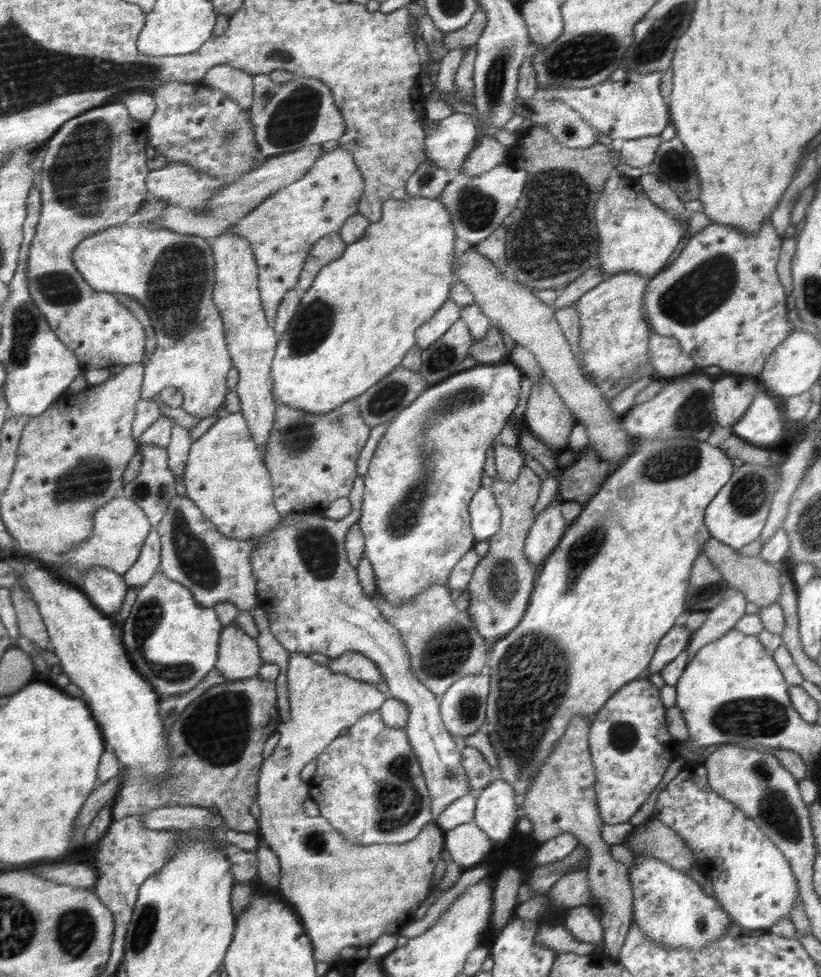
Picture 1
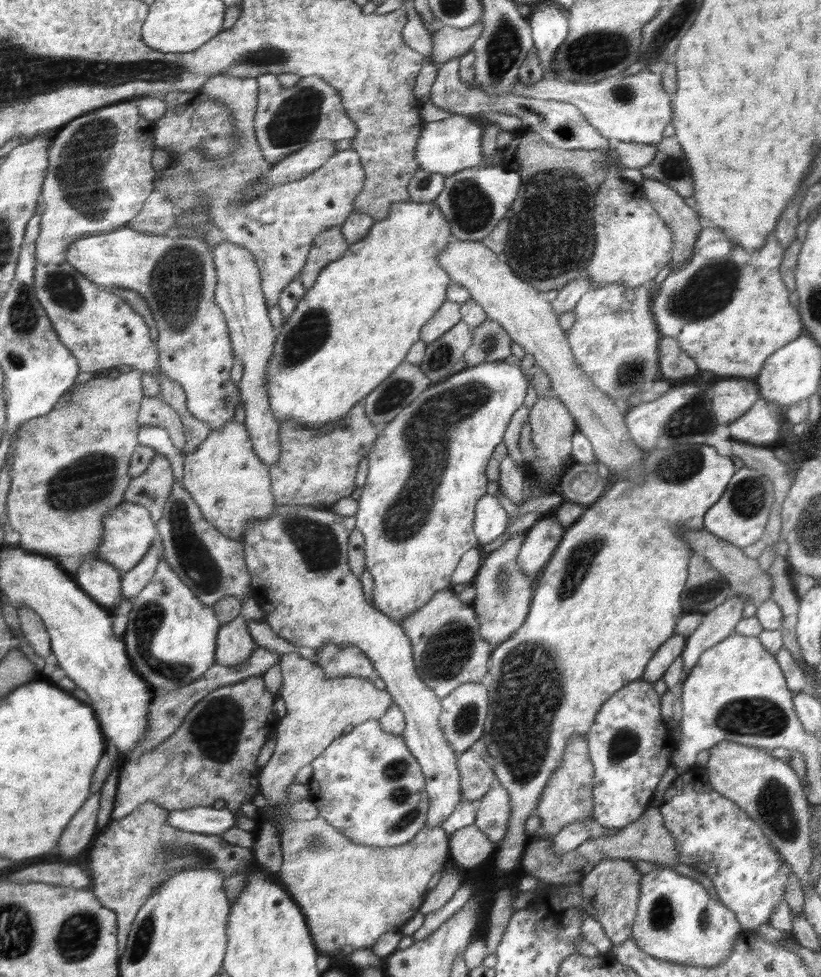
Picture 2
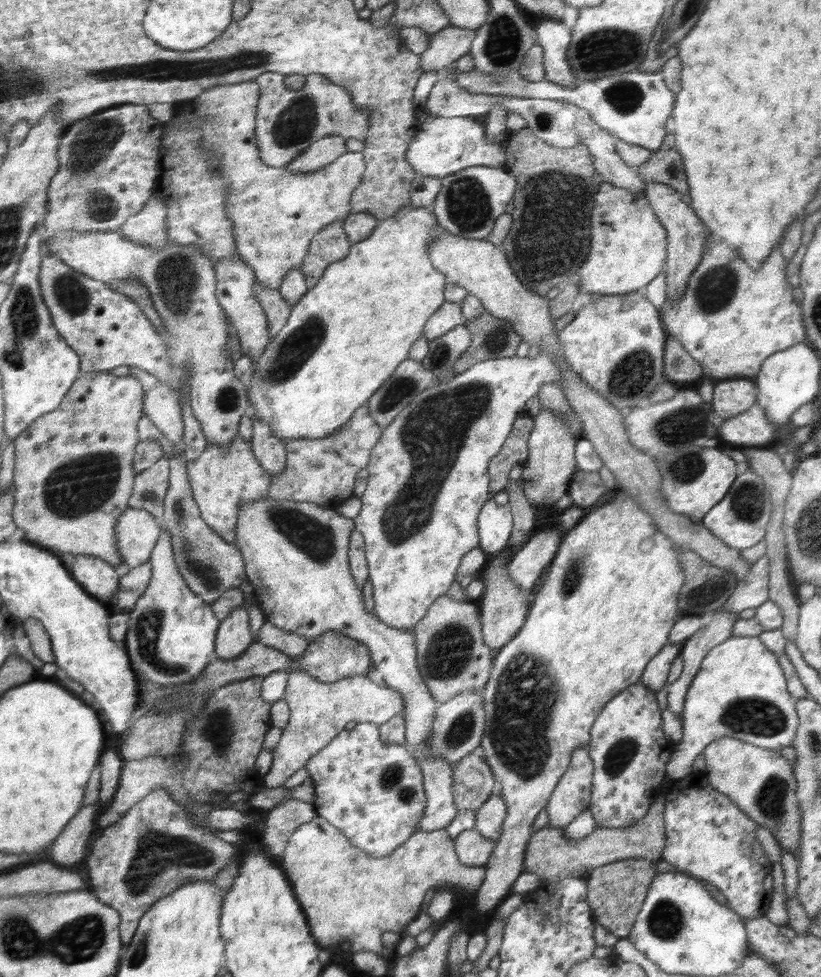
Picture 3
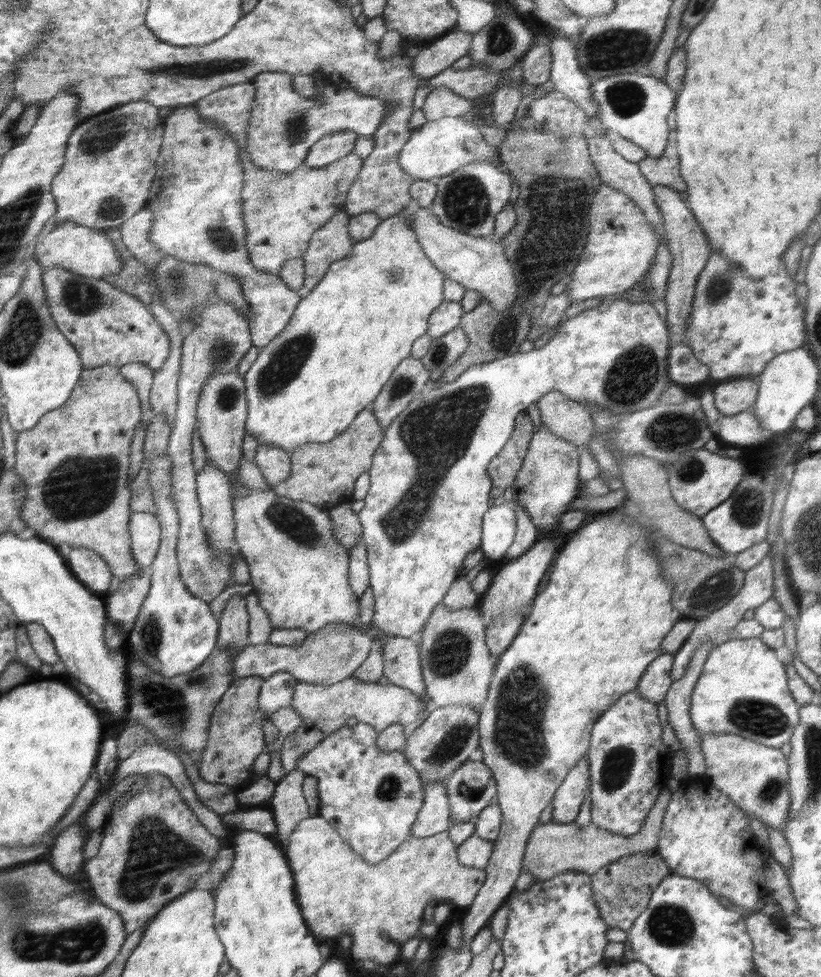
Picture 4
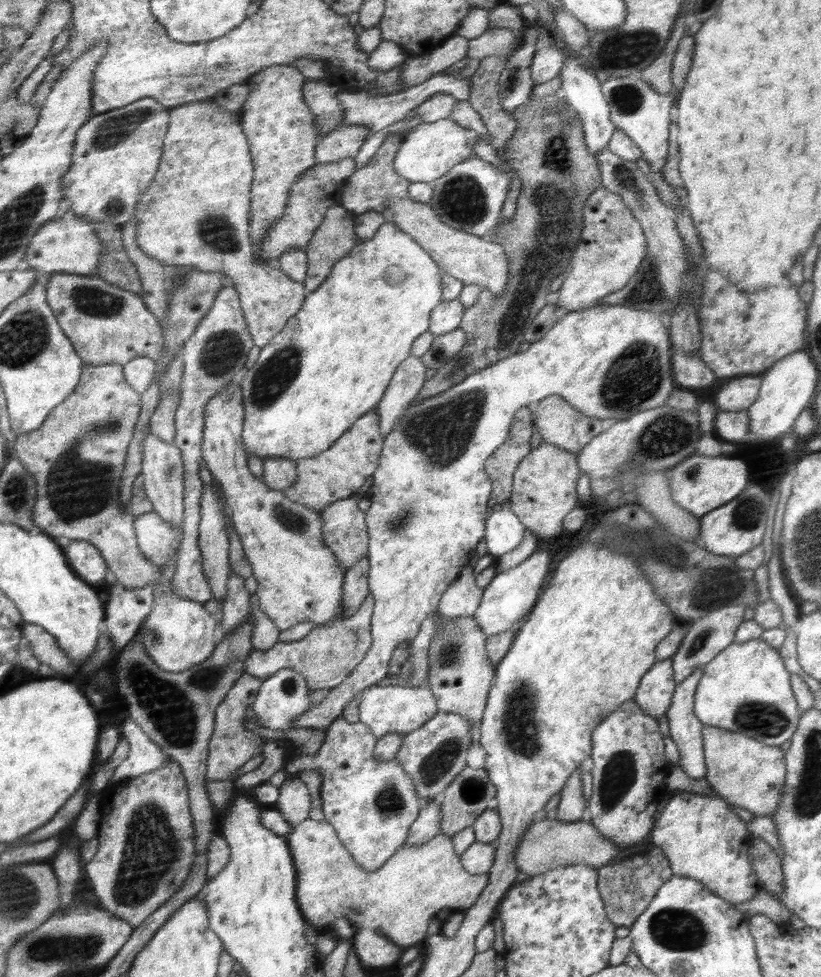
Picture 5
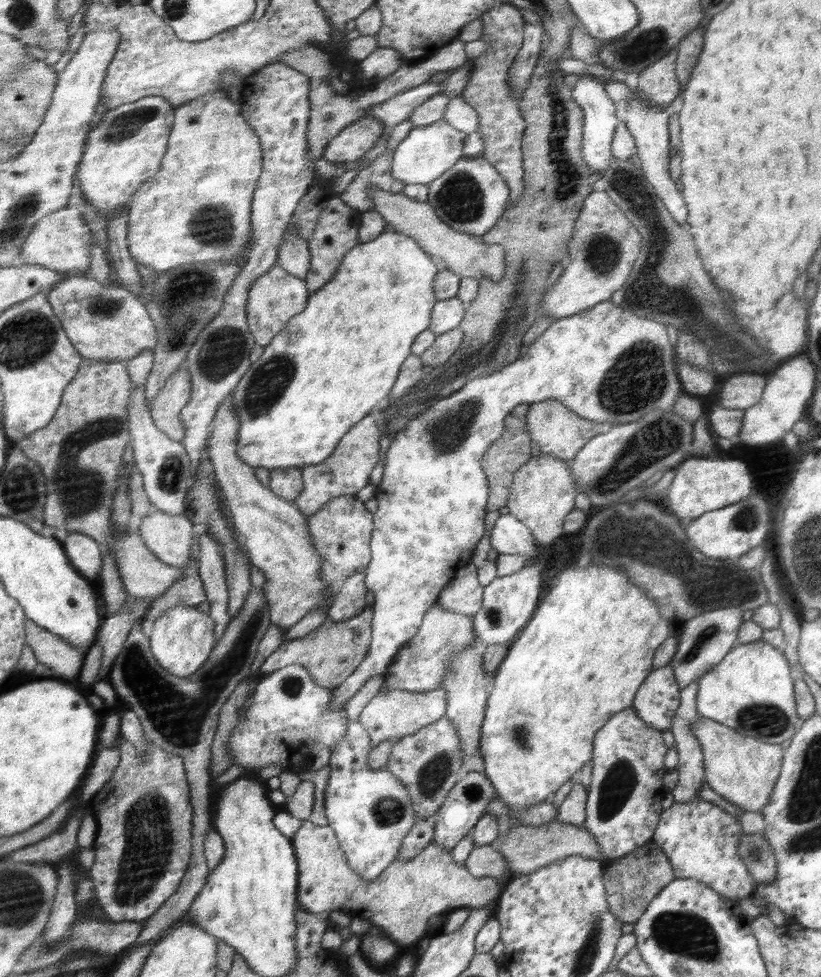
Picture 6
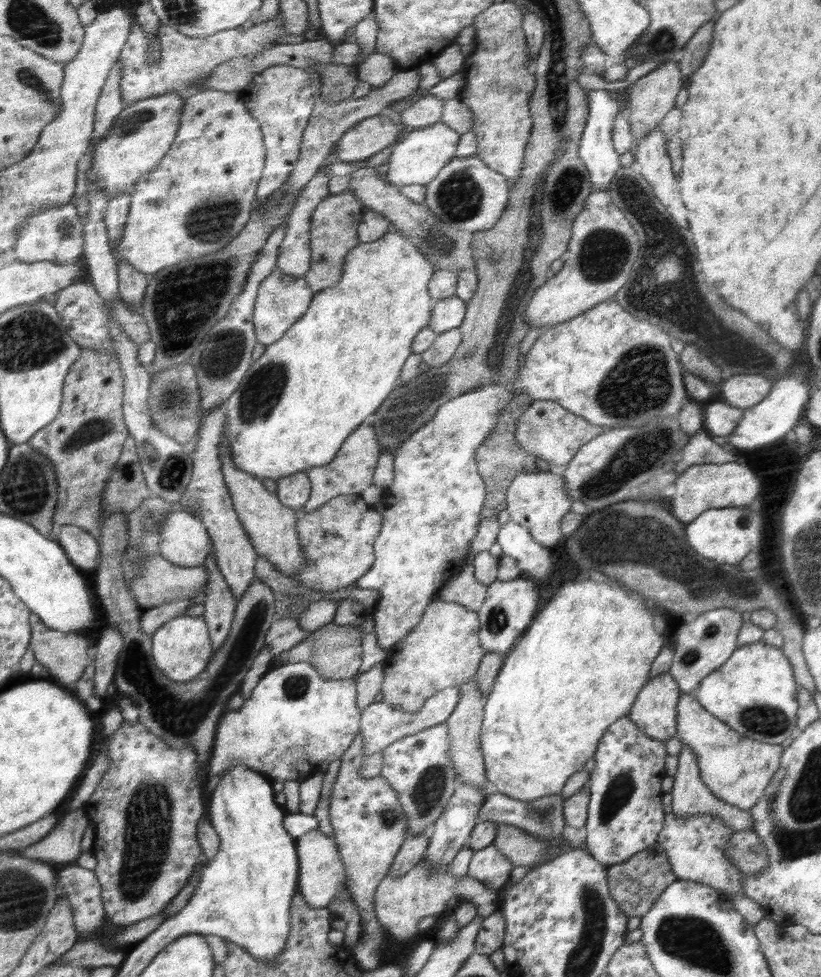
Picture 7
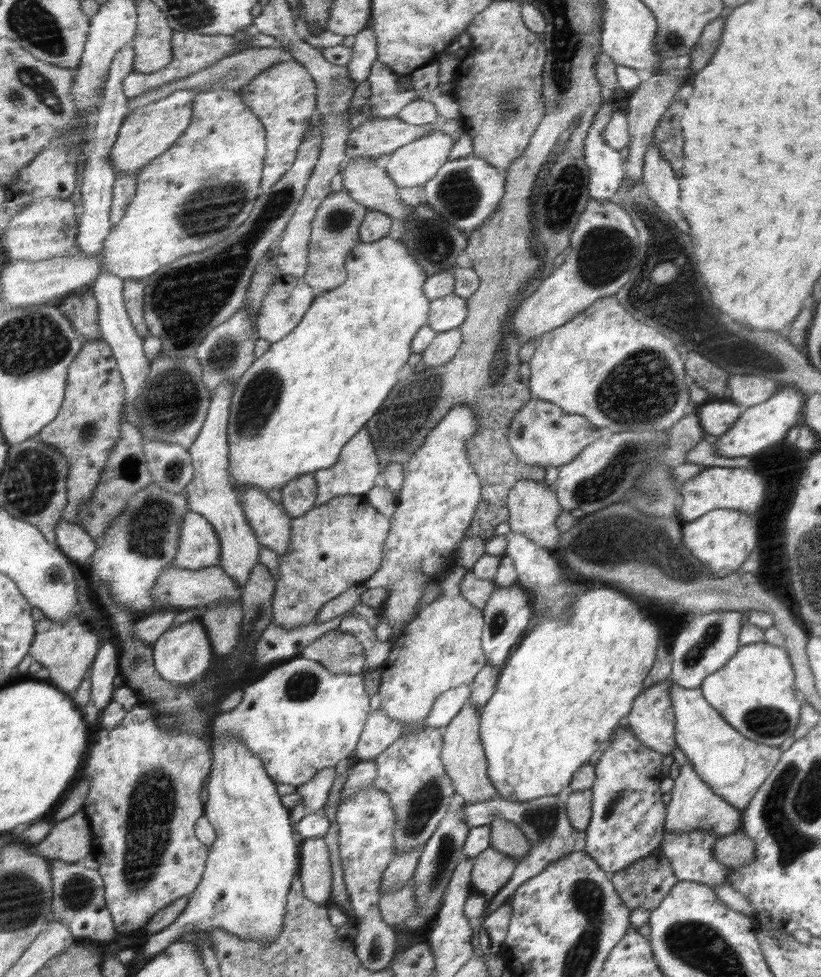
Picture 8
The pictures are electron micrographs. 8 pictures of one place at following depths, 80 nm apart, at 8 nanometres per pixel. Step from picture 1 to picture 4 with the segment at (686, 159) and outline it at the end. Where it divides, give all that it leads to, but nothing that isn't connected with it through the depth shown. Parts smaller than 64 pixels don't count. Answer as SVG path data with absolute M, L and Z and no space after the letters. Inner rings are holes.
M670 131L664 152L658 158L647 156L640 162L639 169L651 185L664 185L685 195L687 184L680 174L680 159L675 138L676 132Z

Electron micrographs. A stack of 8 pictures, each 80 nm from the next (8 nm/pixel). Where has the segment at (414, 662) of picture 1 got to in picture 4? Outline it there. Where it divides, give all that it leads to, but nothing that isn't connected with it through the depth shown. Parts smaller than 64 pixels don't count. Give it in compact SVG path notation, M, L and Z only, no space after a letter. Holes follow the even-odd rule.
M441 602L418 635L423 681L431 707L470 705L478 712L487 700L492 671L498 661L486 643L486 626L477 608L448 610Z

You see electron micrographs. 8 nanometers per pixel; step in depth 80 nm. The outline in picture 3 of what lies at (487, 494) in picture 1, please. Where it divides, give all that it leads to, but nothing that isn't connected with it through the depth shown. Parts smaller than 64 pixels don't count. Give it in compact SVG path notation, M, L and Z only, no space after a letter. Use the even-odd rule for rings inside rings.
M487 502L480 514L480 549L488 558L509 548L509 540L513 532L513 516L509 504Z

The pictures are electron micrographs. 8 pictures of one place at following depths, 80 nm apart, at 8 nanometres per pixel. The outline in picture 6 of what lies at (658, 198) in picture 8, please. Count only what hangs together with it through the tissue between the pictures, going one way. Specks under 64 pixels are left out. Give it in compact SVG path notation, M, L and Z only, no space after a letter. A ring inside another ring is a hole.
M624 79L607 80L603 83L607 95L616 107L616 118L626 124L630 135L634 137L637 155L640 158L640 168L646 180L655 188L656 194L661 198L662 204L668 209L672 218L679 224L686 226L688 209L682 194L678 192L674 180L671 179L669 166L671 161L671 147L669 144L668 120L672 116L670 108L663 109L653 105L648 99L639 97L639 92L629 86Z

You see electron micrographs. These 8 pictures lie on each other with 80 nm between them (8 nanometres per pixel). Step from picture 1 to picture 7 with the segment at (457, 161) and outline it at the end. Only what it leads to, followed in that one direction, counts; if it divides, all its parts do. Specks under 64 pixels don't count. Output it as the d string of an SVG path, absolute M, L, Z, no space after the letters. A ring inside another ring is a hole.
M441 120L437 124L414 129L406 137L394 145L388 159L389 166L387 180L392 185L403 187L408 185L426 185L434 181L444 166L454 160L456 147L461 135L458 131L452 130L448 120Z

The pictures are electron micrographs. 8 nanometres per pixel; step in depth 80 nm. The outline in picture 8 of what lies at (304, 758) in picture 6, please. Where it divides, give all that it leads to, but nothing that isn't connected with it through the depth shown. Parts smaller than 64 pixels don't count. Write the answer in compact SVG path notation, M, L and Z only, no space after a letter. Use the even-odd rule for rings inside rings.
M296 656L260 675L244 690L242 701L232 710L220 713L212 723L213 736L239 736L248 751L266 766L276 782L299 787L318 776L322 770L334 768L337 762L355 753L360 737L370 716L370 700L364 692L362 676L332 674L322 663Z

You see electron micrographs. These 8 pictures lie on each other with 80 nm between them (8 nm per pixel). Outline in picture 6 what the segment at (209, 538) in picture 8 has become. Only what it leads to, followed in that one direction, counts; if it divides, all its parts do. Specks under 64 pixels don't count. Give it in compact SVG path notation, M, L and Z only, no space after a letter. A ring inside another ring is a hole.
M156 510L142 519L139 530L140 537L144 540L144 545L152 551L152 554L156 555L156 558L168 563L170 566L182 567L192 557L196 556L201 528L186 514L170 516Z

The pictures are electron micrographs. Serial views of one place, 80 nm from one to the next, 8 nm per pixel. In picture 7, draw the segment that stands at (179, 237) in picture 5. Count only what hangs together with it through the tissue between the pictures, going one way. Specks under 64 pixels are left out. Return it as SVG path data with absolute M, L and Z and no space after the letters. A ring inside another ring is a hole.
M210 89L200 90L186 99L182 115L183 125L179 128L171 149L168 150L166 156L163 157L163 160L159 162L159 165L155 169L136 181L134 189L131 191L130 212L127 214L127 222L121 241L115 246L114 251L112 251L112 258L116 262L118 260L126 262L126 264L134 267L134 270L147 274L149 277L155 276L159 270L168 267L172 268L178 263L188 261L188 259L198 258L198 256L203 257L207 254L218 252L225 246L230 246L251 218L250 212L252 212L254 204L258 202L258 180L261 180L260 176L263 176L262 168L266 168L264 166L264 145L266 142L264 142L264 134L261 129L262 124L250 113L250 110L237 92ZM272 272L259 286L255 303L253 321L258 342L268 346L276 342L300 318L309 307L312 292L303 277L286 274L285 272Z

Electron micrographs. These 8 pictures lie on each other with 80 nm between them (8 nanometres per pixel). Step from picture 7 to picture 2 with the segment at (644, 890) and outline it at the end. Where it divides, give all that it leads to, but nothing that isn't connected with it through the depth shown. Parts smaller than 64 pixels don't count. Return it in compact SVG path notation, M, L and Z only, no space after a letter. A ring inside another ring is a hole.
M603 858L580 882L582 908L602 925L612 948L622 945L631 937L642 875L637 866L628 859Z

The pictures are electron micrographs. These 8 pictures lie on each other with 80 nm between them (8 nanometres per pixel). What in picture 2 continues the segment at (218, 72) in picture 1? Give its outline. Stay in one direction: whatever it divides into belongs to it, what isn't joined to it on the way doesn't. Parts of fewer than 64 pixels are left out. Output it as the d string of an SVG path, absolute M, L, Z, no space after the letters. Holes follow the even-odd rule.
M217 74L209 78L200 92L211 99L224 103L232 115L235 137L239 140L235 152L225 160L212 160L203 148L194 148L179 155L179 161L171 167L155 172L154 190L174 203L176 210L191 210L199 204L209 206L209 218L226 235L226 240L246 247L255 258L256 266L261 270L262 291L267 299L267 308L279 304L281 293L307 265L307 256L316 237L326 229L341 227L344 221L355 212L354 199L364 189L366 171L360 164L359 154L354 149L340 150L330 157L326 164L320 166L306 177L288 184L261 190L251 196L247 190L270 170L271 164L263 157L260 145L256 140L254 118L256 112L259 85L255 78L238 78L227 74Z

